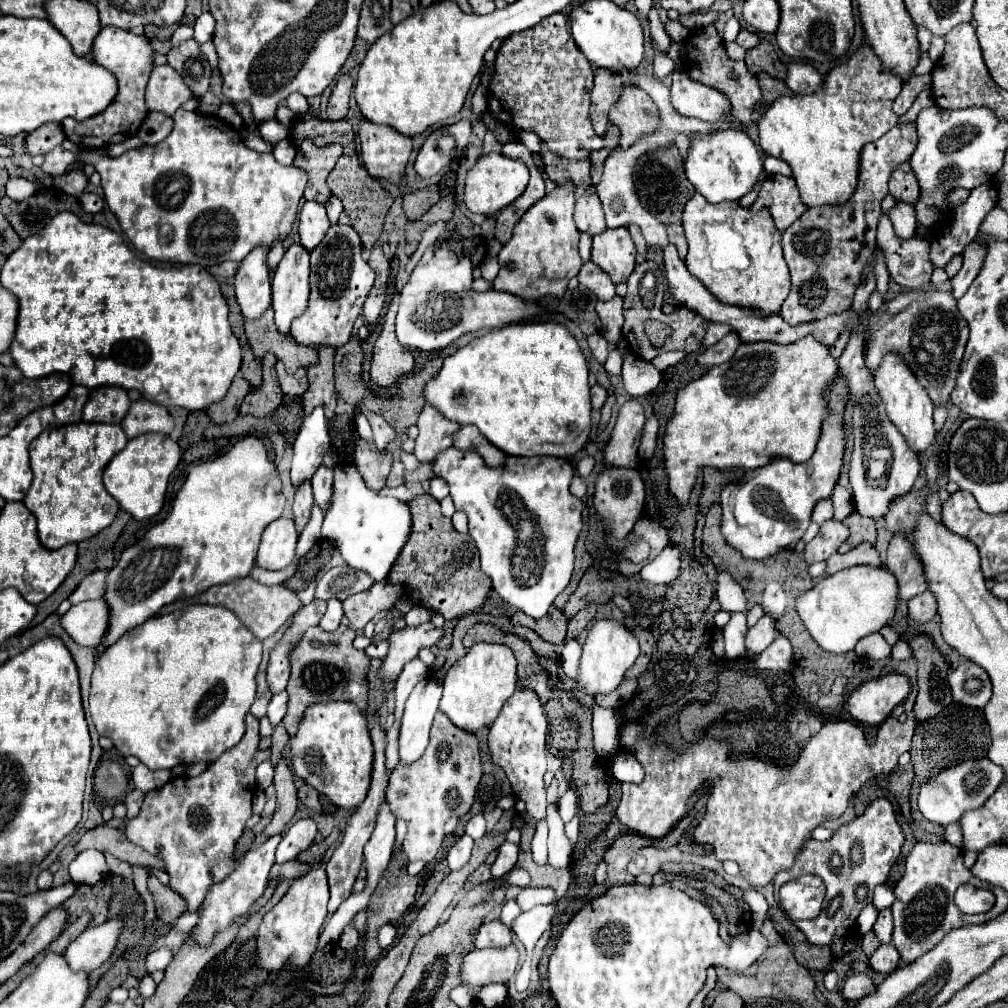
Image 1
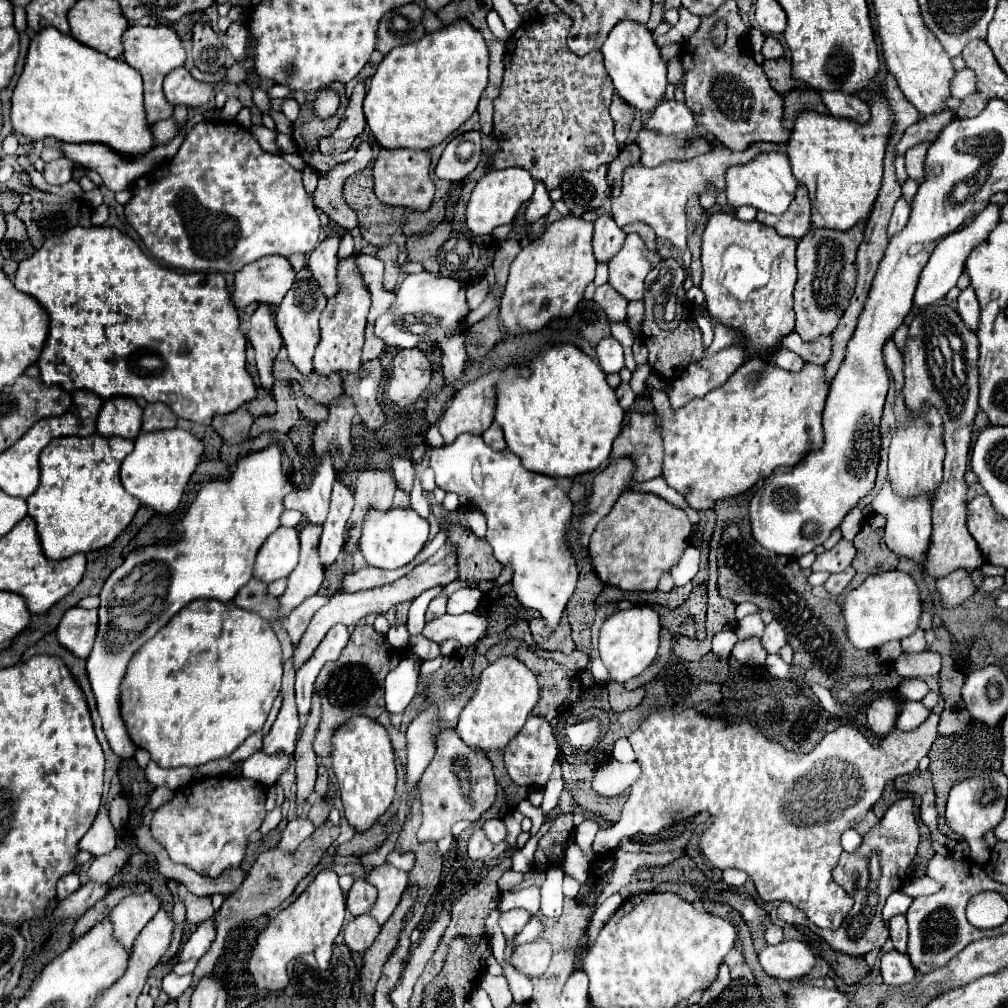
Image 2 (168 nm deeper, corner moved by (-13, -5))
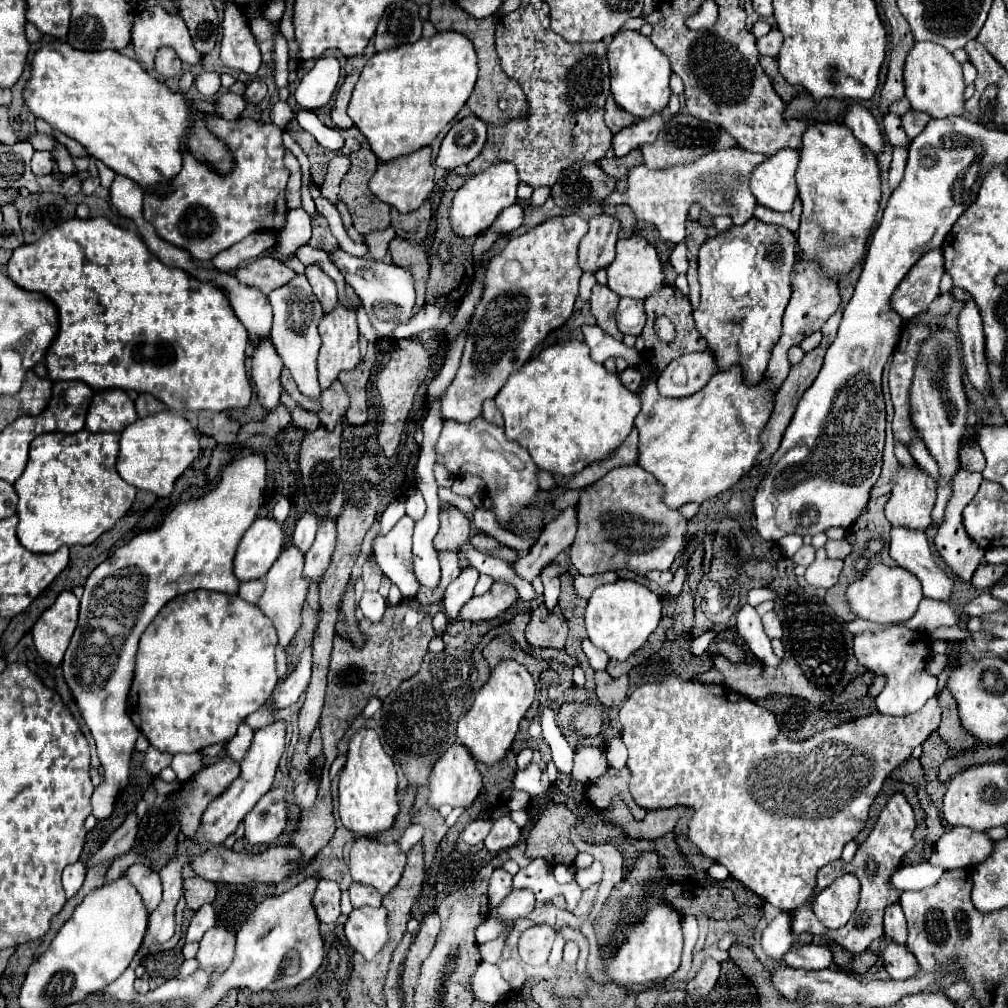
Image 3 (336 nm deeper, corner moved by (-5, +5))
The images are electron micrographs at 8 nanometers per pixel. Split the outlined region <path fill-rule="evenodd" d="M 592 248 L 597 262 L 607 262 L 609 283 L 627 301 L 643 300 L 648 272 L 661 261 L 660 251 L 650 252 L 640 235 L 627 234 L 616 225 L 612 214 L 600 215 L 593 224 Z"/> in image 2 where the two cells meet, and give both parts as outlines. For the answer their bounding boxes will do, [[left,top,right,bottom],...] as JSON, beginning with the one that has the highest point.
[[592,214,627,262],[607,234,661,301]]

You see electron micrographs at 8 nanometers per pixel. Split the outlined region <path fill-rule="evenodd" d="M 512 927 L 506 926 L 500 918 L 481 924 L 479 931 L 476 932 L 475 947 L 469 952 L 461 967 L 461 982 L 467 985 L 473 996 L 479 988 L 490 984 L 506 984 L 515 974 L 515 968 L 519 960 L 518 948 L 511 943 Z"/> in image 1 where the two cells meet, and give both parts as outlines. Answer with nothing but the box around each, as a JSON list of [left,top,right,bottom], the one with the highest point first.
[[475,918,512,949],[461,944,519,996]]

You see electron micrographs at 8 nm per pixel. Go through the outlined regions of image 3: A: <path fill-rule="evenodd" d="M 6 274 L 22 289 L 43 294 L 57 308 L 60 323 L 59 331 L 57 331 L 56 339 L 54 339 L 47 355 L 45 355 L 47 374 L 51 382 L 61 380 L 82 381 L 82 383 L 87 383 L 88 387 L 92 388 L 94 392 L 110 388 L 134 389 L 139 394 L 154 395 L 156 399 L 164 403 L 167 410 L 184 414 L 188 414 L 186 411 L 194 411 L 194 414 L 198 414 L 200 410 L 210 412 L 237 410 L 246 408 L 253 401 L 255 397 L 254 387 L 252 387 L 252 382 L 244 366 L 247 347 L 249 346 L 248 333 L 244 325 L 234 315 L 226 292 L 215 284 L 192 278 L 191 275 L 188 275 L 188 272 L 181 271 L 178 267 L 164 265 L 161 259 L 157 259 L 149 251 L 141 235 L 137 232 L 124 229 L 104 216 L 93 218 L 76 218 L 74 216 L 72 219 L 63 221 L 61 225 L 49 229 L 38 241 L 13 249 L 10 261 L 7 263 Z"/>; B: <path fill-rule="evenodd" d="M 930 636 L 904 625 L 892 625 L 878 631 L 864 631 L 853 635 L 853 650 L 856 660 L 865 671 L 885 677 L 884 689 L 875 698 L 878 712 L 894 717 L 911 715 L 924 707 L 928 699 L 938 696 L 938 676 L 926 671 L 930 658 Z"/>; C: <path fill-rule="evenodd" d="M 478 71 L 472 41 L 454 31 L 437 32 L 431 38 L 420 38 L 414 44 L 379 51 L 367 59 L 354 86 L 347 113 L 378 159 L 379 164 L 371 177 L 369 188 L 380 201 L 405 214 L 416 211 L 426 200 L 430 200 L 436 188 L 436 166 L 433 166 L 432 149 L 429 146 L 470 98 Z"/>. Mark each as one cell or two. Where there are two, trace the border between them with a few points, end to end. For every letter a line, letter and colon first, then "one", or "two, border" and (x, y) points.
A: one
B: one
C: two, border (428, 146), (422, 146), (394, 160), (379, 162)

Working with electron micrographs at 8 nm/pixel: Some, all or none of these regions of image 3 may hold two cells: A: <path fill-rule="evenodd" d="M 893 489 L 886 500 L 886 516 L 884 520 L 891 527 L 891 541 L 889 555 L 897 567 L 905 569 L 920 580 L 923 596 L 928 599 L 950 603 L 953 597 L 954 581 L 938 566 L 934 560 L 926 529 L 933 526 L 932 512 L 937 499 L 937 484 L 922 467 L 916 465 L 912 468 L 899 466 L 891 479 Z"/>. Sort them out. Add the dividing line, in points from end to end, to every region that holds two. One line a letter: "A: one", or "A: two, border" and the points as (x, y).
A: two, border (891, 528), (904, 526), (924, 532)

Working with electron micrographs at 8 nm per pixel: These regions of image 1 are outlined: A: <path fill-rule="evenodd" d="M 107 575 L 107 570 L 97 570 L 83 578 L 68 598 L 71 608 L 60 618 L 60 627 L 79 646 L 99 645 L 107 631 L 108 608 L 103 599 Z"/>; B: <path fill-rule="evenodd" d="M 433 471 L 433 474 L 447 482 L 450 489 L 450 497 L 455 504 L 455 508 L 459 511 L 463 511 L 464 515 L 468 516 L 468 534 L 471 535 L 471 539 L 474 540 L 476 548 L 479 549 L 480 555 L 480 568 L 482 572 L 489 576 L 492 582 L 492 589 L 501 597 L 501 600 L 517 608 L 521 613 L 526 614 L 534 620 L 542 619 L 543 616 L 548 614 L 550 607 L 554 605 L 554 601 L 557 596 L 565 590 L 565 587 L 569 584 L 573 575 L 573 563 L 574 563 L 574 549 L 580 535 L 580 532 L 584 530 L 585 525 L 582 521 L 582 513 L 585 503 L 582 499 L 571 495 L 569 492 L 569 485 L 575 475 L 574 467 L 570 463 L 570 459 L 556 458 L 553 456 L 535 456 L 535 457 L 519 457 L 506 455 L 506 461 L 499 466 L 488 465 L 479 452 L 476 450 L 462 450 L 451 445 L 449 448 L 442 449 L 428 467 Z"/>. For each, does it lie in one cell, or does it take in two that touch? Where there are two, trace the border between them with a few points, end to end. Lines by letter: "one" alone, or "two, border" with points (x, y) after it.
A: two, border (102, 599), (83, 600), (72, 605)
B: one

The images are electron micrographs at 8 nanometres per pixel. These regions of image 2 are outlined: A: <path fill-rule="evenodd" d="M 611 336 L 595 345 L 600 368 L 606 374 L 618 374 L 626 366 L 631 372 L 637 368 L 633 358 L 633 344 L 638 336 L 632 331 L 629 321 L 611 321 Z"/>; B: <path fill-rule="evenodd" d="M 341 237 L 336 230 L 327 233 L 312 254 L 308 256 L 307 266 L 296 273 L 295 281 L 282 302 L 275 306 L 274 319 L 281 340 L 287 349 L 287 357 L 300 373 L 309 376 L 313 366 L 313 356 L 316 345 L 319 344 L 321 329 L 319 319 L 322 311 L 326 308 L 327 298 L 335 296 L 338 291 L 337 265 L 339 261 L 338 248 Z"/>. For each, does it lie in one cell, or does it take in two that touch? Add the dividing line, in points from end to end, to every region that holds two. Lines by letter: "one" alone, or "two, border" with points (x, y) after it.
A: two, border (611, 336), (622, 347), (625, 365)
B: two, border (307, 265), (319, 289), (327, 297)

